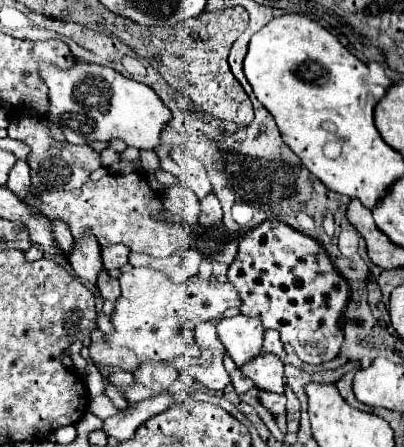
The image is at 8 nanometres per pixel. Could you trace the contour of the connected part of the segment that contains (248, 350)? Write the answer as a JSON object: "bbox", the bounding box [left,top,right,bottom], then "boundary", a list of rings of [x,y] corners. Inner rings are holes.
{"bbox":[218,314,262,368],"boundary":[[[244,314],[222,318],[218,322],[218,336],[224,342],[230,358],[238,368],[256,358],[262,350],[262,324],[256,318],[246,318]]]}

